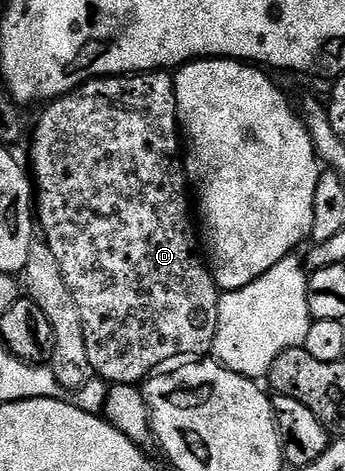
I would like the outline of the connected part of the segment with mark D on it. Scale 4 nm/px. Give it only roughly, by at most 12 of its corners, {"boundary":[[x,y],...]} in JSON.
{"boundary":[[167,70],[32,135],[43,242],[109,385],[212,355]]}

